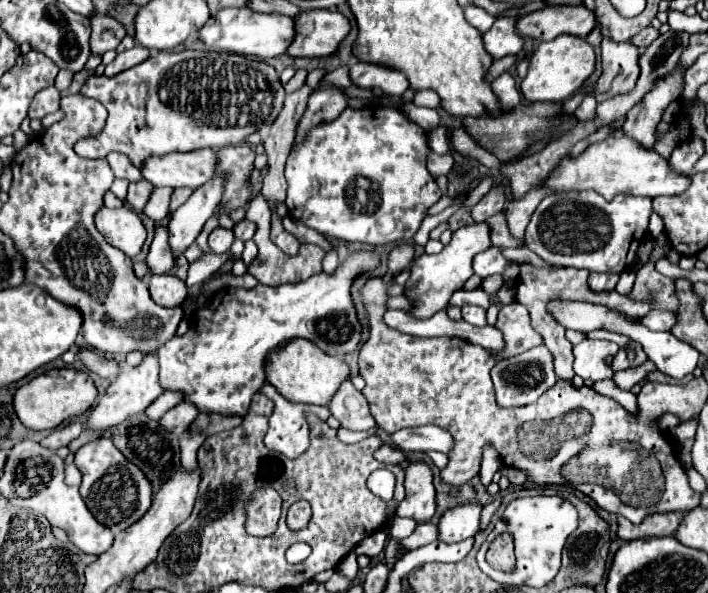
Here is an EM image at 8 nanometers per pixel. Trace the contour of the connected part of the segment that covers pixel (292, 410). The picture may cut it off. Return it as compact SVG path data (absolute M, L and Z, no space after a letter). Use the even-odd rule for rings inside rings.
M267 382L259 392L275 402L275 410L269 420L269 432L265 436L265 446L273 452L285 454L287 458L297 458L309 446L309 424L305 420L305 412L315 412L321 420L327 420L329 408L289 402Z

